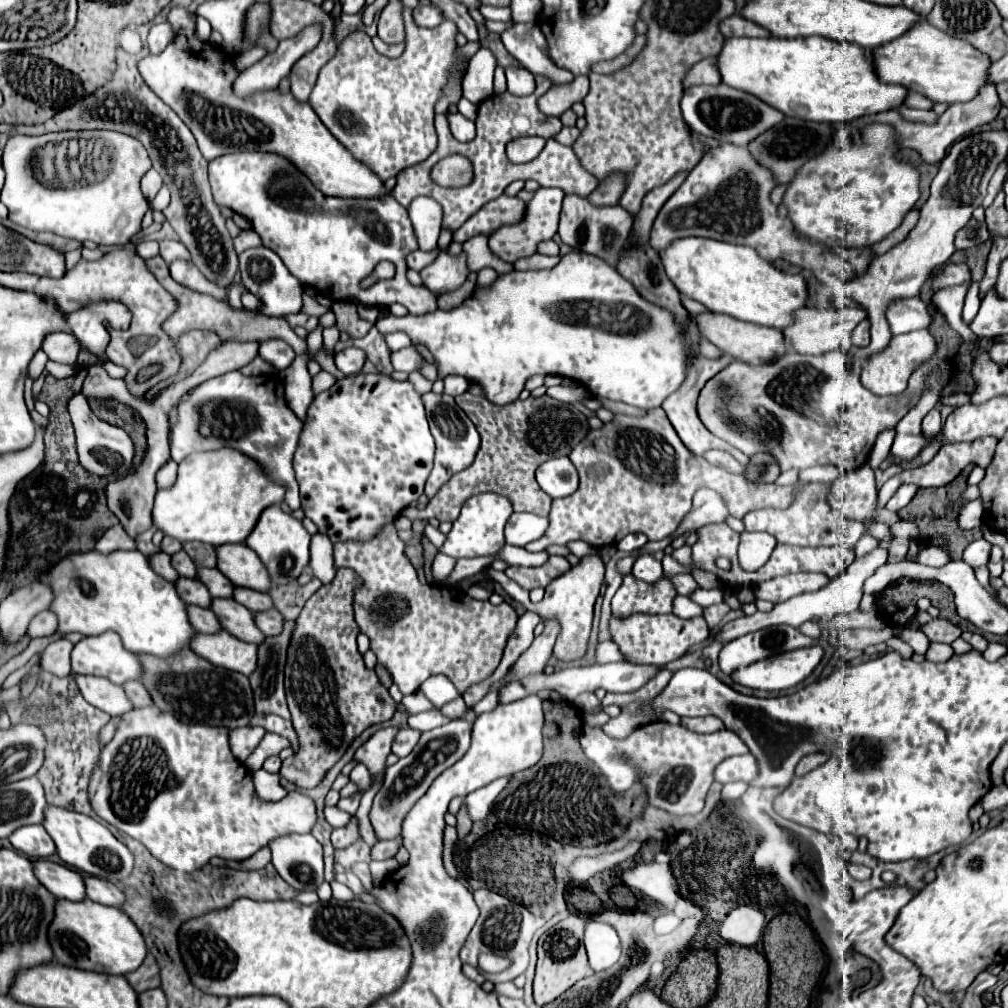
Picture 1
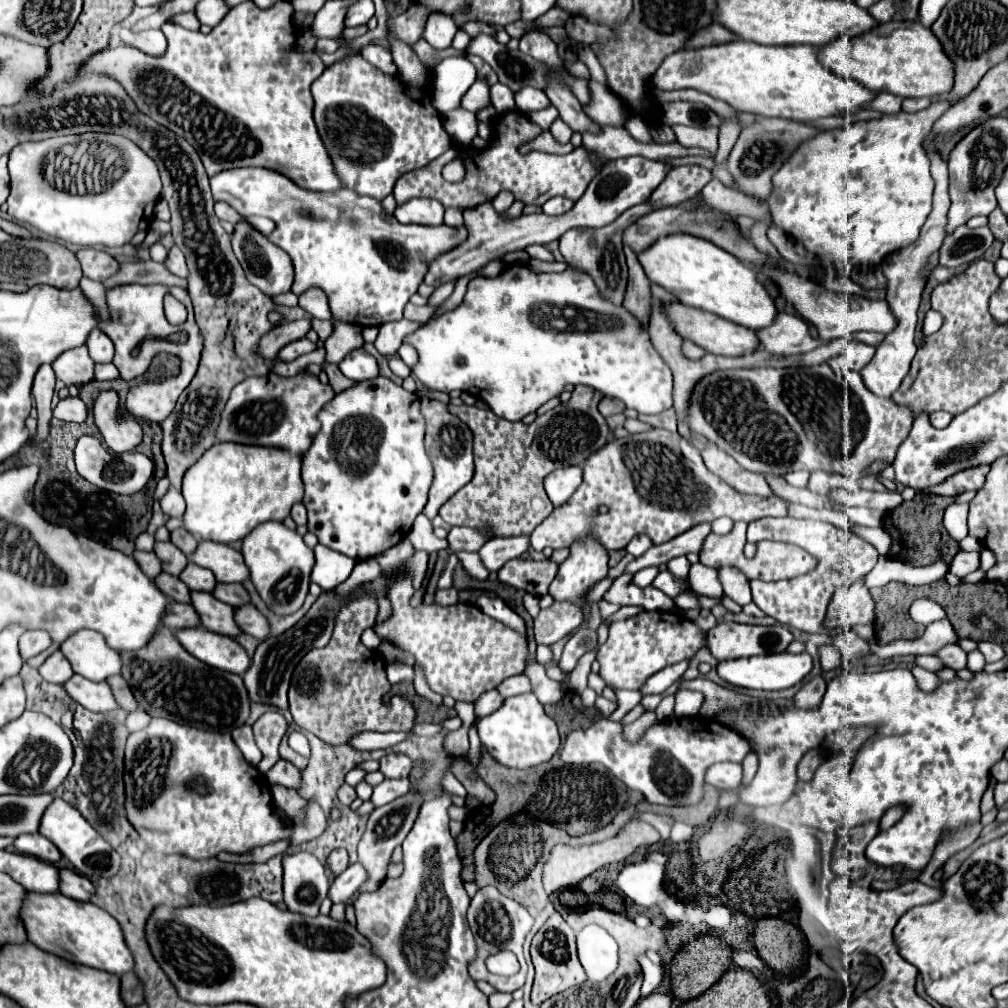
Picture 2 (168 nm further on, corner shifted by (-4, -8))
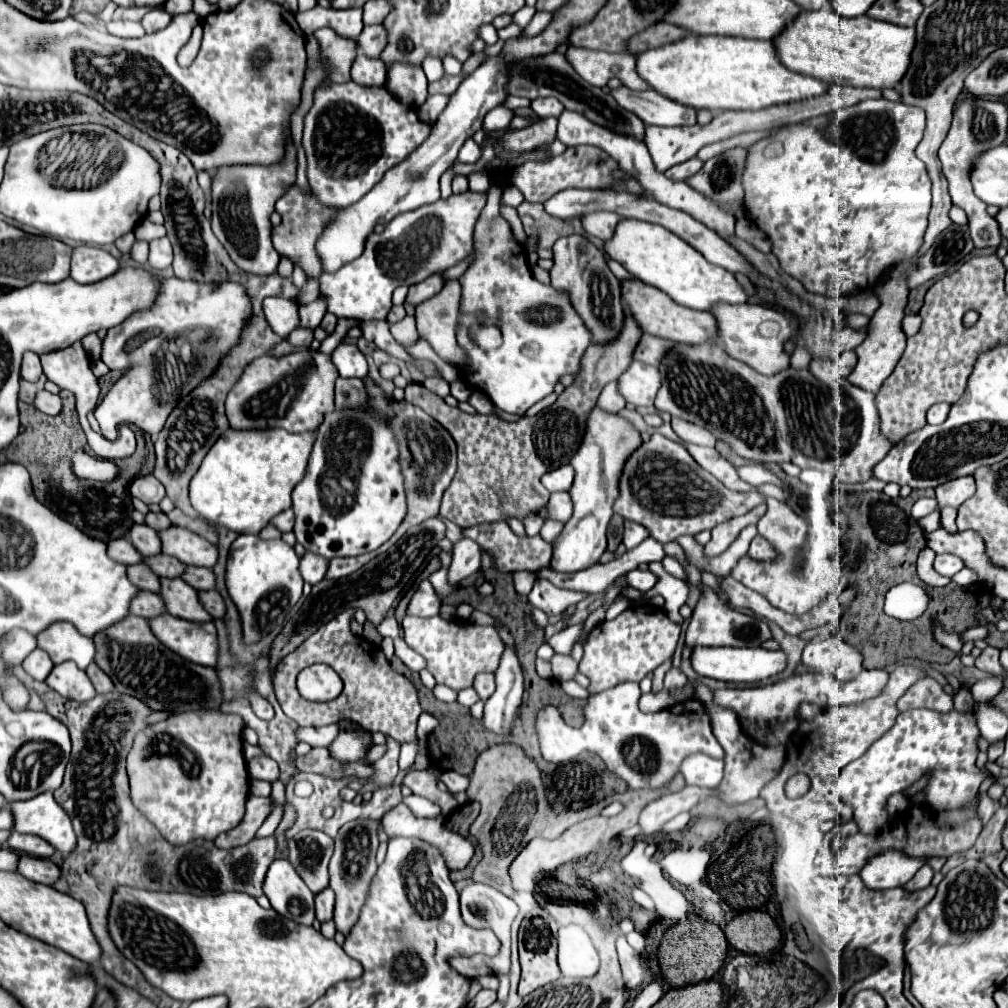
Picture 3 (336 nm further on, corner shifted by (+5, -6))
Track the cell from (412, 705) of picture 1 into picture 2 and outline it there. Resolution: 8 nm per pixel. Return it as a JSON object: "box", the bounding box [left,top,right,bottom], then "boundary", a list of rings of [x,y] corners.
{"box":[415,664,441,704],"boundary":[[[415,664],[415,690],[417,690],[417,694],[421,694],[423,698],[431,700],[433,704],[441,704],[441,696],[429,688],[425,672],[423,672],[423,668],[419,664]]]}

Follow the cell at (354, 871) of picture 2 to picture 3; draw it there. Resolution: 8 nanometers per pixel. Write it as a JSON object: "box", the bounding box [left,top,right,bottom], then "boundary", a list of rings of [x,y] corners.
{"box":[316,888,334,922],"boundary":[[[324,888],[322,892],[316,894],[316,918],[320,922],[330,920],[332,918],[332,910],[334,910],[334,890]]]}

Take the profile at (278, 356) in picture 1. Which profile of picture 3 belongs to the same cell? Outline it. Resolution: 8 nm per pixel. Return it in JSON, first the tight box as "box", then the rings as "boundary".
{"box":[286,328,312,348],"boundary":[[[298,328],[294,332],[290,332],[286,336],[286,340],[296,346],[296,348],[310,348],[310,342],[312,342],[312,330],[306,330],[306,328]]]}

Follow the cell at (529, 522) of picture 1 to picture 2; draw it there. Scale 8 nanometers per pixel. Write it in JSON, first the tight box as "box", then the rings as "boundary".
{"box":[479,534,529,572],"boundary":[[[525,534],[513,538],[491,538],[479,548],[479,558],[489,572],[497,572],[505,562],[521,556],[527,550],[527,544],[529,538]]]}

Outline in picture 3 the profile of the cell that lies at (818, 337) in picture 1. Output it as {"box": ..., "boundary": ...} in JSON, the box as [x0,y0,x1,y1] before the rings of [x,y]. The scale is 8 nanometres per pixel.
{"box":[712,304,794,374],"boundary":[[[742,304],[718,306],[718,310],[712,310],[712,314],[718,318],[718,334],[722,334],[722,342],[718,344],[726,350],[726,354],[734,356],[740,362],[746,362],[762,374],[774,374],[790,364],[790,356],[784,352],[784,342],[792,338],[794,326],[782,310],[762,304]]]}

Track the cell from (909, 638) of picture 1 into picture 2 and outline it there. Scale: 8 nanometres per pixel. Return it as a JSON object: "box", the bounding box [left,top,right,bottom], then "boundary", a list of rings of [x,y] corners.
{"box":[937,644,967,670],"boundary":[[[957,644],[955,646],[945,646],[943,650],[937,652],[937,656],[945,662],[945,666],[949,666],[953,670],[967,668],[967,652],[961,650]]]}

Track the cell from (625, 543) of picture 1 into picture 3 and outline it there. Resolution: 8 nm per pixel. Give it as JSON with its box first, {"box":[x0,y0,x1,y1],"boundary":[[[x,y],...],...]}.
{"box":[624,522,650,548],"boundary":[[[626,522],[624,524],[624,546],[626,548],[634,548],[634,546],[638,546],[642,540],[646,540],[650,534],[648,534],[648,530],[644,528],[644,526],[640,526],[640,524],[634,524],[634,522]]]}

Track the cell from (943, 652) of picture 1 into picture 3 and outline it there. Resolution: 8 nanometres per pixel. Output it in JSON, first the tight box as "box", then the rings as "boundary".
{"box":[970,676,1006,702],"boundary":[[[986,676],[986,678],[976,680],[970,690],[974,702],[990,702],[1002,690],[1004,680],[1006,676]]]}

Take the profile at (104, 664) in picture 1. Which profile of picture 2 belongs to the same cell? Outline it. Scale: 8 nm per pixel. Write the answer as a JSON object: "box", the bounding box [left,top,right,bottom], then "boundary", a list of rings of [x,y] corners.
{"box":[63,630,121,682],"boundary":[[[79,630],[75,636],[63,640],[63,656],[69,660],[75,674],[81,674],[93,682],[107,680],[107,676],[121,672],[119,654],[109,648],[103,636],[95,630]]]}

